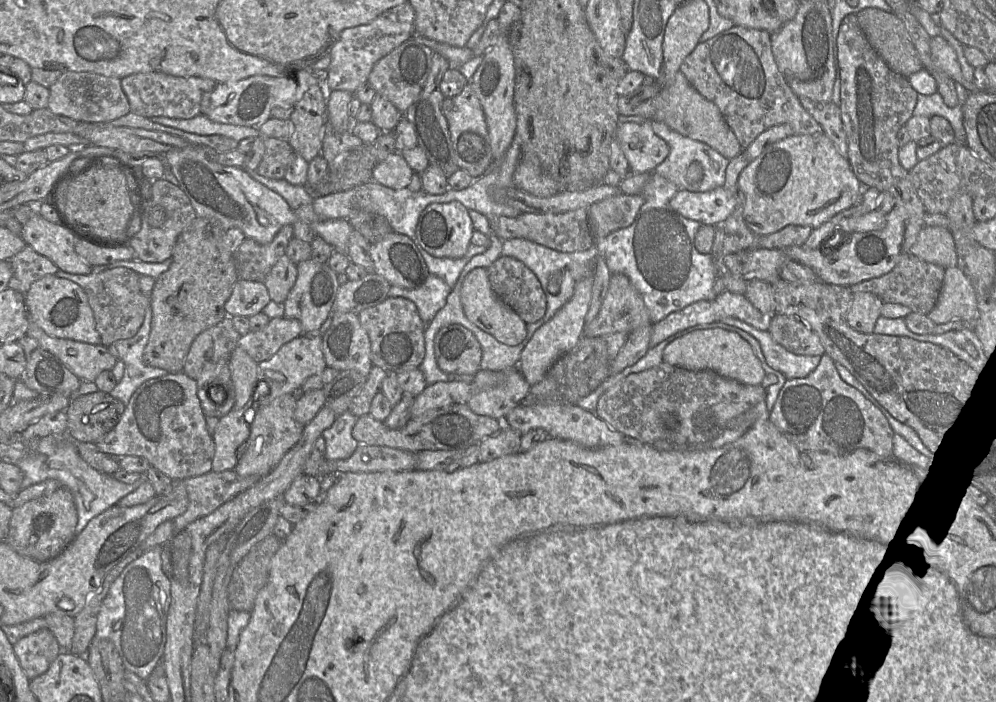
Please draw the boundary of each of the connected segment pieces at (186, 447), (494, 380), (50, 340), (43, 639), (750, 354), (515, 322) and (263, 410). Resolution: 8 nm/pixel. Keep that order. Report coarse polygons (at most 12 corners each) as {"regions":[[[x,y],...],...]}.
{"regions":[[[196,380],[145,381],[95,445],[172,480],[210,472]],[[519,369],[479,370],[468,407],[501,421],[531,388]],[[31,320],[37,340],[83,382],[117,362],[103,344],[52,337]],[[47,628],[13,650],[29,680],[45,673],[62,651]],[[722,328],[682,335],[663,361],[749,385],[766,375],[751,345]],[[486,268],[462,284],[466,317],[517,346],[527,323],[494,293]],[[296,394],[251,415],[233,469],[268,475],[300,440]]]}

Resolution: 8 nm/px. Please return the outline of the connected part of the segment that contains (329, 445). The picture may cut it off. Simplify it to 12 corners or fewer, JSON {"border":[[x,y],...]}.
{"border":[[337,416],[322,433],[326,459],[351,457],[360,444],[352,436],[358,417]]}

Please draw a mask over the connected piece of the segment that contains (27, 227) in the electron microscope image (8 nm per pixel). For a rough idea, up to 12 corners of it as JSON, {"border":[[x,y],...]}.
{"border":[[38,213],[22,238],[60,270],[89,274],[77,238]]}

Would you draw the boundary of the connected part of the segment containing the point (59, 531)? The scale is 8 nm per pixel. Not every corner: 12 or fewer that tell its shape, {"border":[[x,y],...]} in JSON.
{"border":[[70,490],[13,508],[6,542],[44,562],[75,538]]}

